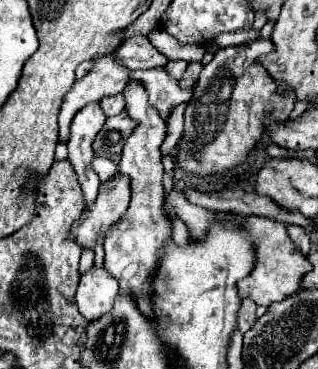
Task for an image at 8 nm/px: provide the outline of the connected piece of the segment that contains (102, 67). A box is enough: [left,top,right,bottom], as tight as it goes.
[58,55,130,141]

